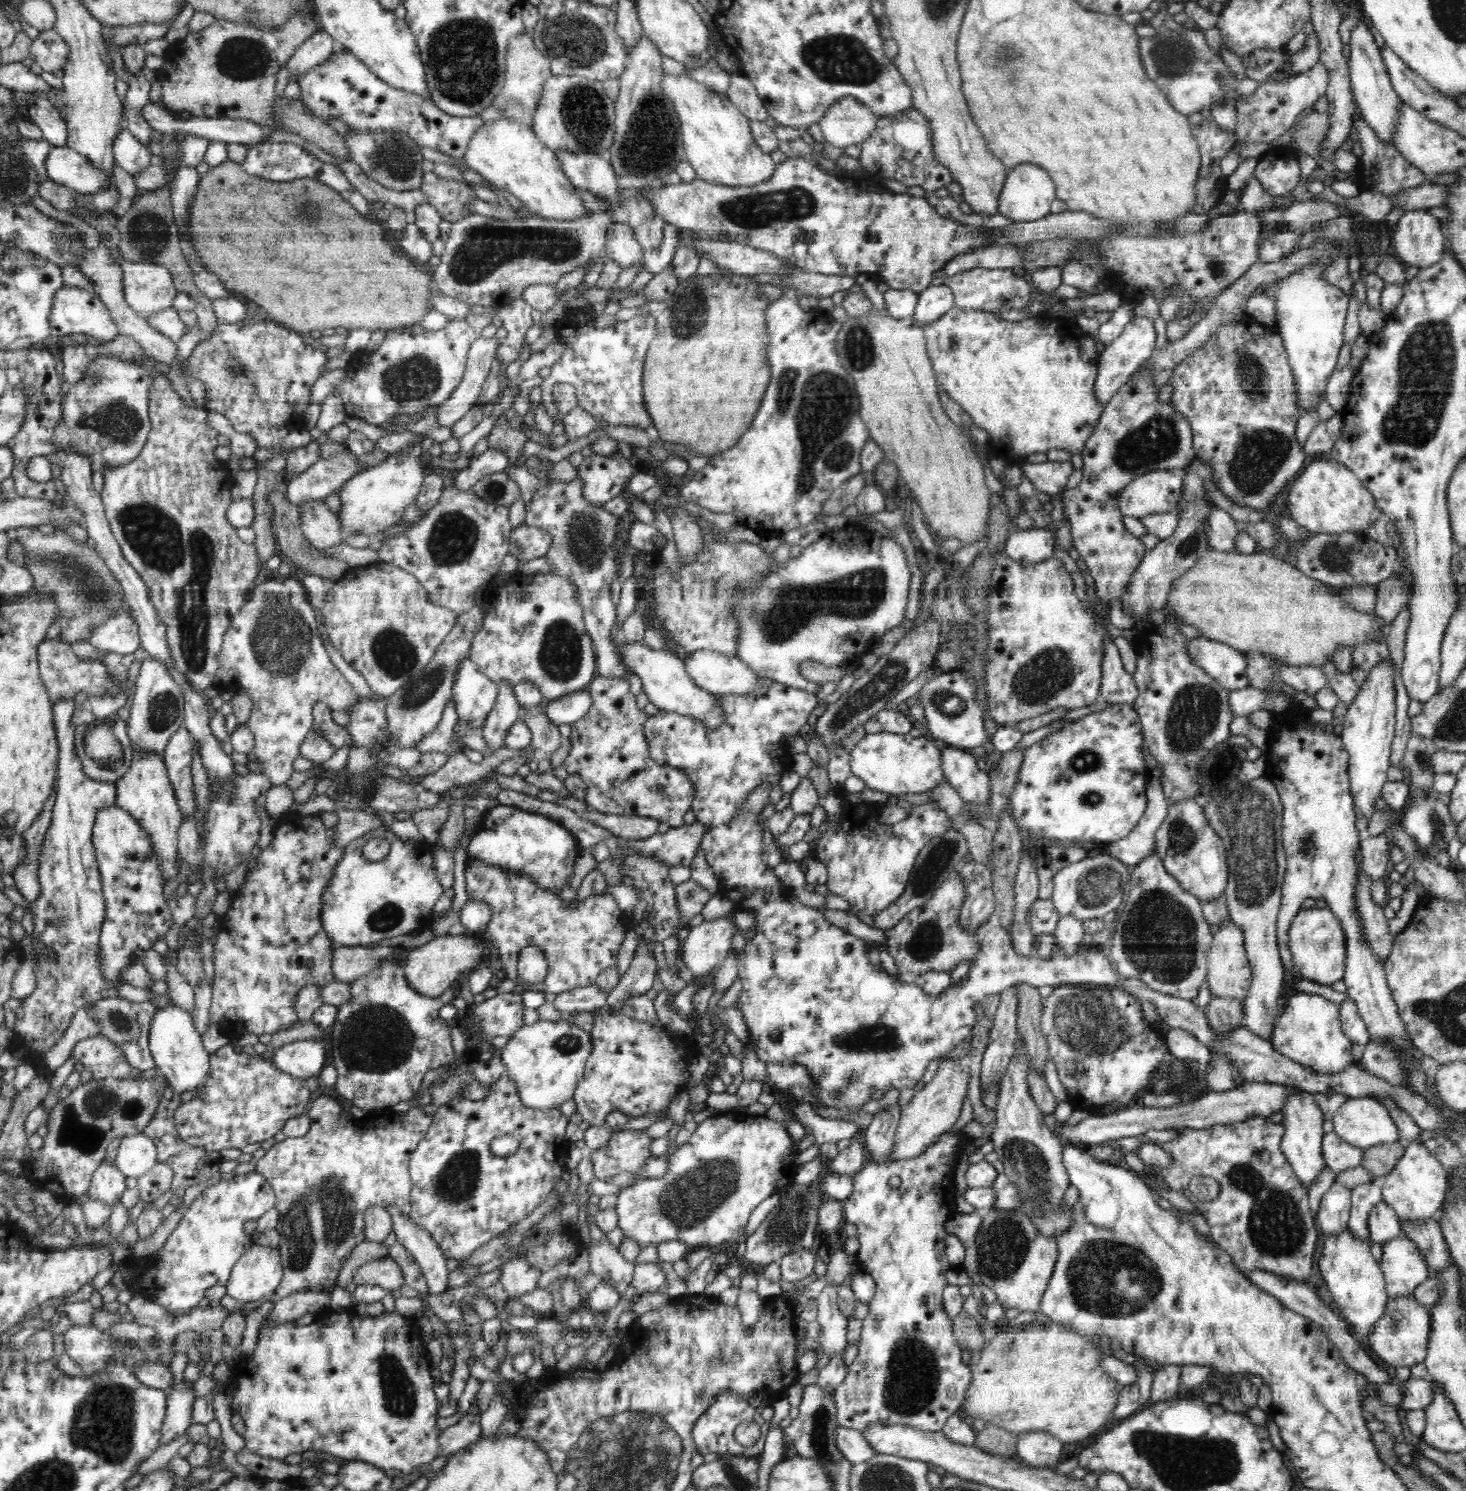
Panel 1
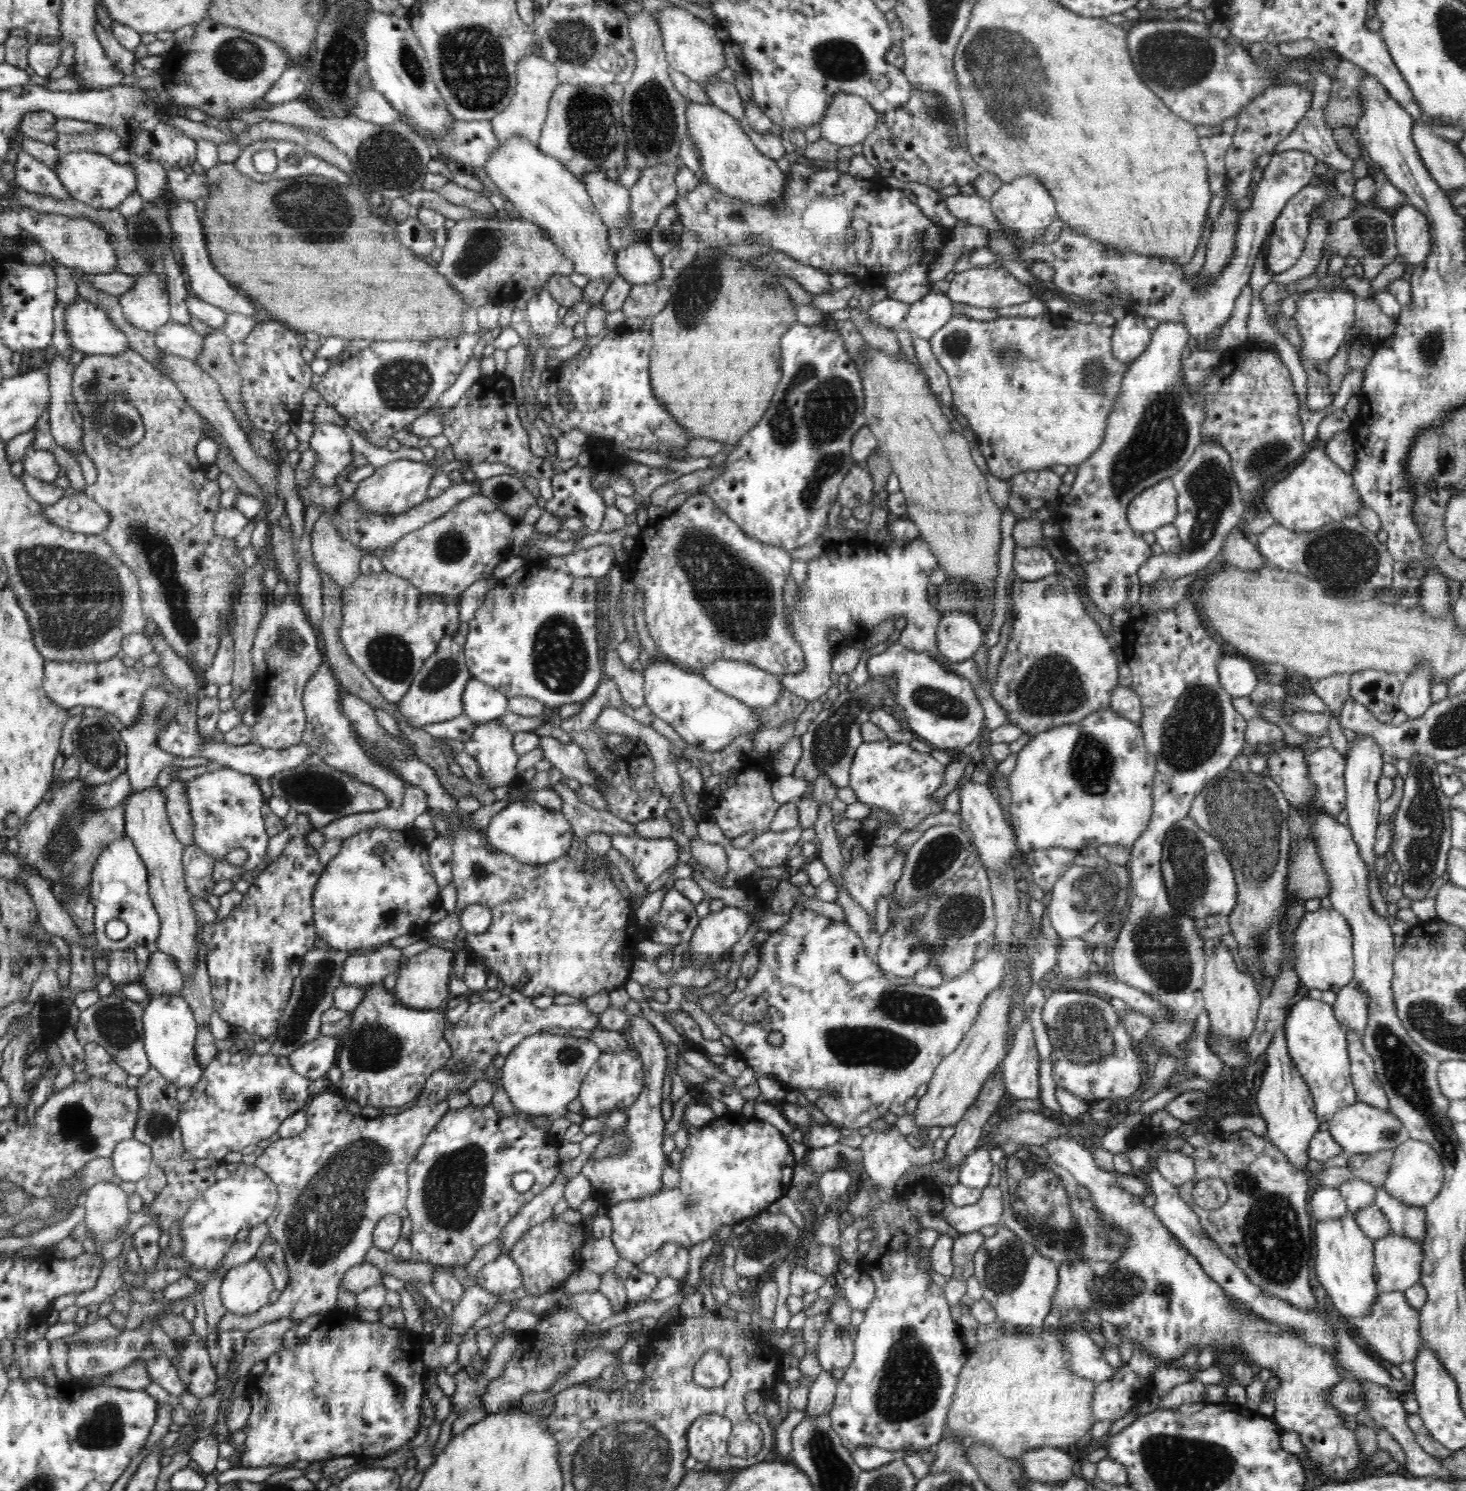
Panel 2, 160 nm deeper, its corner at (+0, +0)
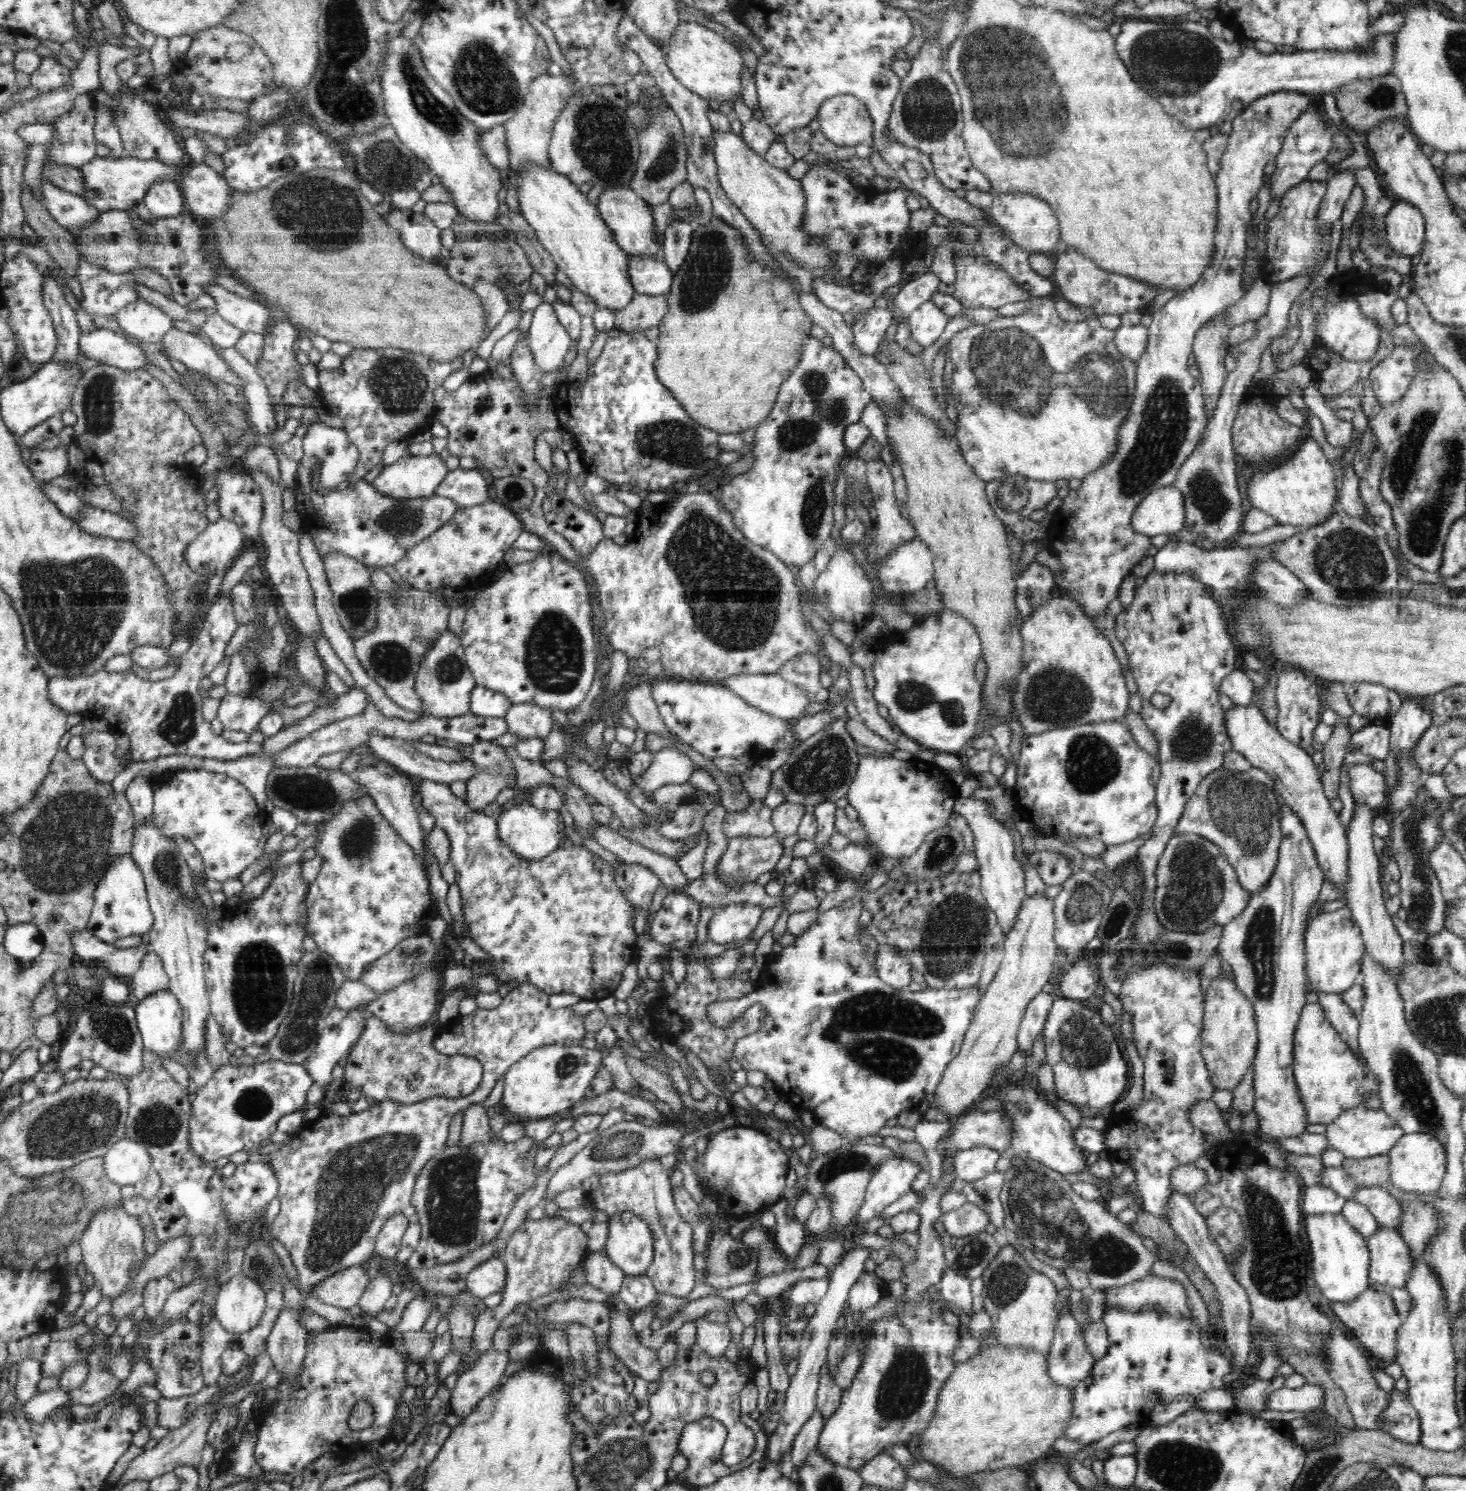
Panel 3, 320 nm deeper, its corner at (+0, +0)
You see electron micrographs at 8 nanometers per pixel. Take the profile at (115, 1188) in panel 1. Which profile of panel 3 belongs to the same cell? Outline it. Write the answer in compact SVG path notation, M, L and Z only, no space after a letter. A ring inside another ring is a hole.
M123 1207L101 1209L79 1241L82 1258L87 1272L93 1275L94 1282L100 1286L104 1297L116 1299L129 1287L130 1272L142 1265L144 1260L144 1230L138 1217L132 1217Z

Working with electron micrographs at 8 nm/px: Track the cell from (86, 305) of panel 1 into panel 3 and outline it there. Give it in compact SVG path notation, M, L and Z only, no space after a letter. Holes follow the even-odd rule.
M96 328L93 332L82 332L79 348L87 357L116 366L126 372L145 370L149 362L140 346L122 333L108 329Z

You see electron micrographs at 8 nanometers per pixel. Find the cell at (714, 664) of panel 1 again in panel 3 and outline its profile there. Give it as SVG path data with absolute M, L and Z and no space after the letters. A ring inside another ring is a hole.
M777 672L772 674L739 674L739 676L724 680L721 685L740 696L747 704L786 721L802 719L806 708L811 703L804 688L786 682Z

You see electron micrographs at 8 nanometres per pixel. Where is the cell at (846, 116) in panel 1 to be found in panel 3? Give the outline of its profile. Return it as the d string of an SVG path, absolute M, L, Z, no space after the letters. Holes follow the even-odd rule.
M849 93L826 99L817 120L822 133L838 147L855 146L871 138L873 120L868 109L862 100Z

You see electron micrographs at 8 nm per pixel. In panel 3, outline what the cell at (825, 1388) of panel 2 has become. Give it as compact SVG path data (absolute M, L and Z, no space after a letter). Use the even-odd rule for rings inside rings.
M816 1410L808 1422L802 1426L799 1436L791 1448L791 1461L796 1474L806 1464L806 1460L812 1456L825 1422L826 1420L822 1417L820 1411Z

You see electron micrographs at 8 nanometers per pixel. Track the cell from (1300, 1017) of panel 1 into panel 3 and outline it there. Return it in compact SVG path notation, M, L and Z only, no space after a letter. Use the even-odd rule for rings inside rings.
M1304 1006L1294 1034L1293 1073L1300 1102L1306 1111L1307 1124L1330 1124L1346 1110L1364 1103L1371 1109L1382 1109L1378 1079L1364 1059L1358 1059L1346 1041L1326 1018L1323 1006Z

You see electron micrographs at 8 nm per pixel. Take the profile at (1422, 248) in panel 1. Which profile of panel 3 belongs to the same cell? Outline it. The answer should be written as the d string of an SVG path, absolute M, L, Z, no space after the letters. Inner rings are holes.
M1397 200L1385 220L1386 237L1396 256L1413 257L1422 251L1425 243L1425 219L1416 206Z

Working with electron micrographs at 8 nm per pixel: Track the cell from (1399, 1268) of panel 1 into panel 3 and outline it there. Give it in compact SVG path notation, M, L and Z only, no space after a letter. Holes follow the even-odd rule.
M1381 1226L1366 1242L1370 1253L1370 1282L1385 1285L1388 1289L1405 1288L1413 1260L1397 1230Z

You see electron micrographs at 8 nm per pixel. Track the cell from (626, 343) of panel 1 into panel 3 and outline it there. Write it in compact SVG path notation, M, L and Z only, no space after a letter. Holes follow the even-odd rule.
M642 331L608 332L608 340L593 367L588 369L588 378L583 385L567 381L553 397L559 424L570 430L576 438L576 446L583 458L585 473L594 473L604 481L615 485L635 484L639 491L665 490L676 482L700 480L714 476L724 465L718 464L722 449L718 447L718 432L696 424L680 405L670 389L660 383L654 369L658 358L656 342L648 340Z

